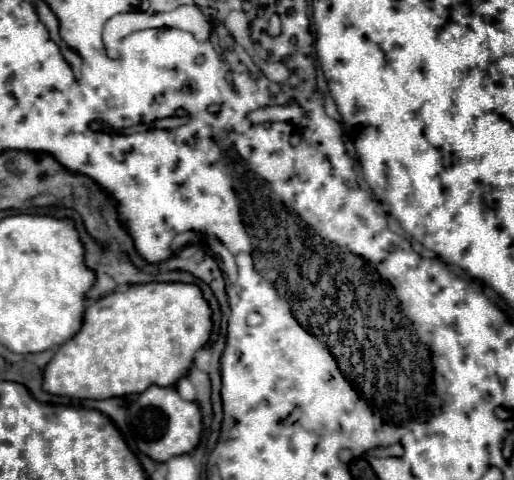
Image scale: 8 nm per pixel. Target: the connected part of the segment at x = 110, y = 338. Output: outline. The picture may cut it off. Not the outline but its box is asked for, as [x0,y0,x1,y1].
[44,283,212,399]

